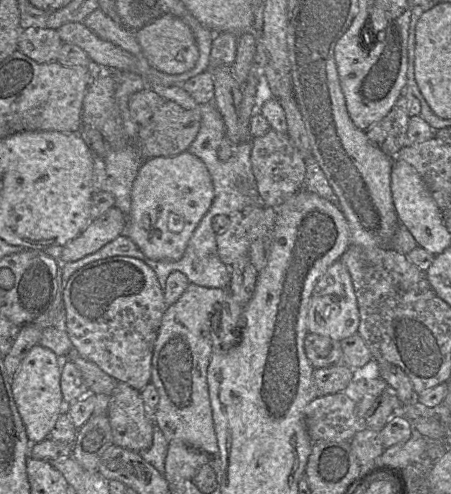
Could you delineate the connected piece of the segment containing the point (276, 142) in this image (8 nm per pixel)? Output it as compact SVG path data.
M270 129L264 136L252 139L251 165L261 202L265 206L275 208L303 189L305 160L287 133L282 134Z

